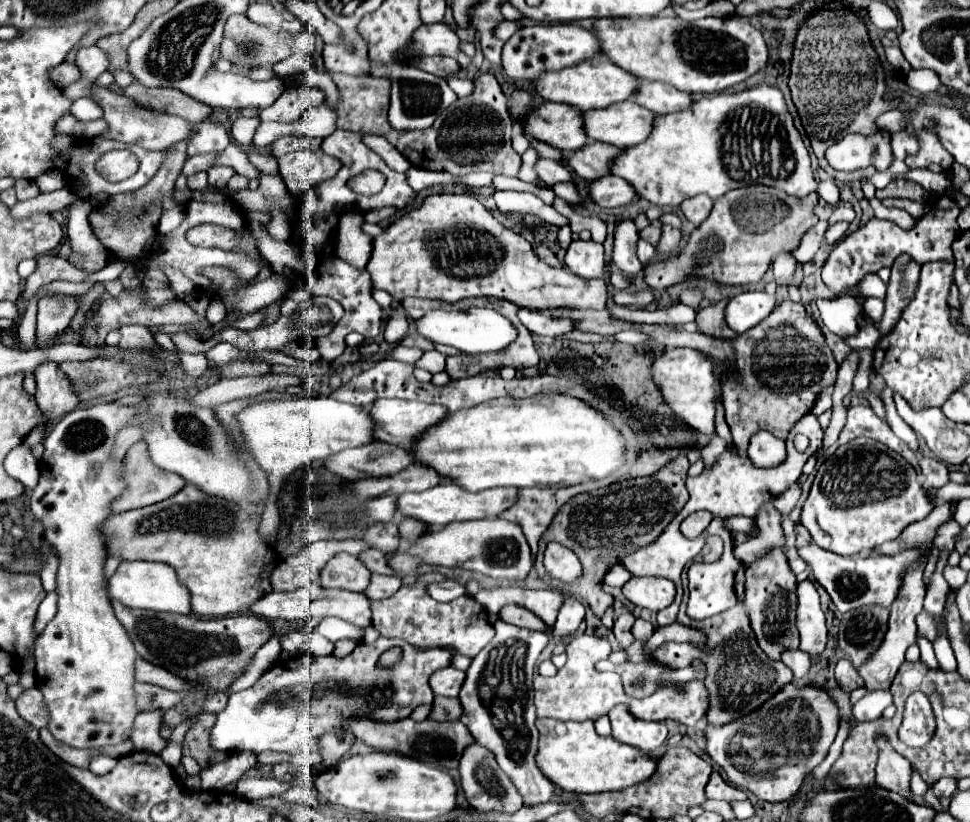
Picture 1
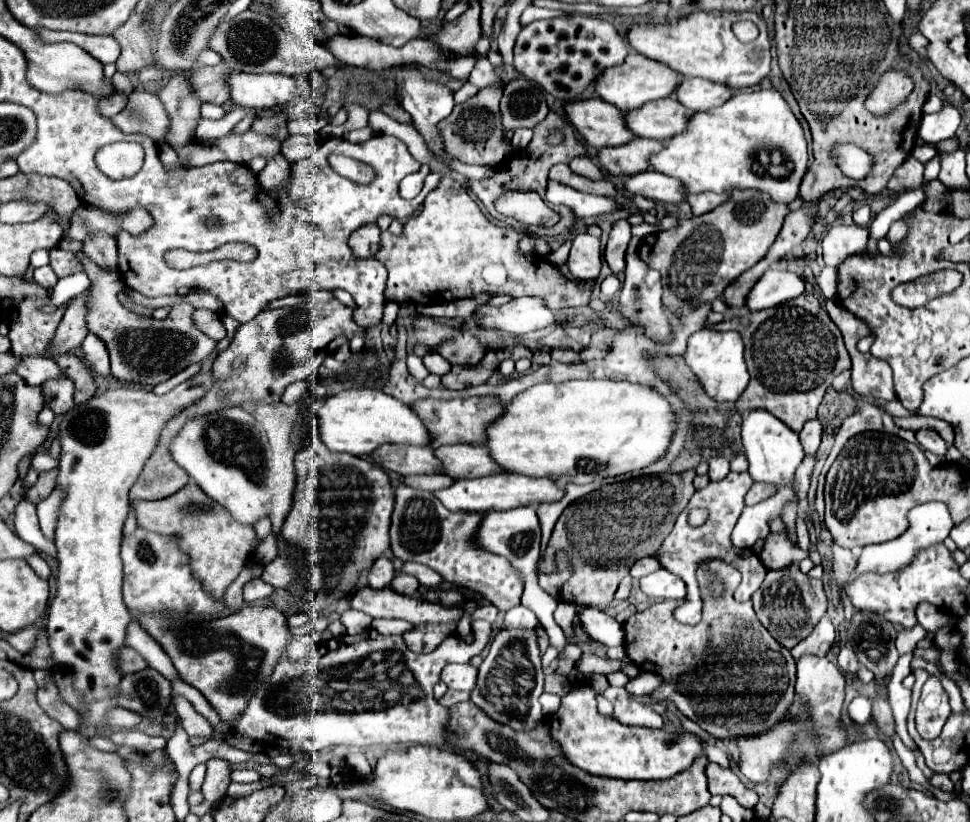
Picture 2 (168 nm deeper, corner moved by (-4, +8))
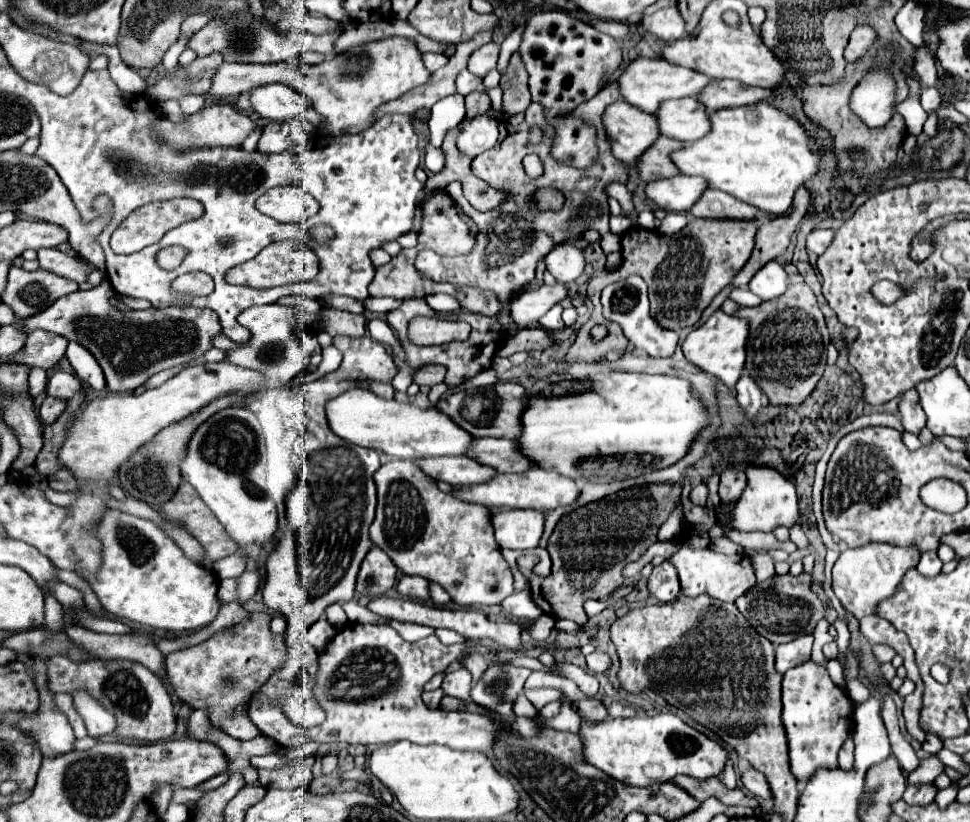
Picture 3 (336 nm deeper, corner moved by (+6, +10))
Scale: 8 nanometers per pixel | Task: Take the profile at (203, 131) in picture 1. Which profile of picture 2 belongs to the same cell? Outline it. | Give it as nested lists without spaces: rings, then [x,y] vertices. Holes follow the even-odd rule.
[[[201,104],[201,116],[209,120],[221,120],[225,116],[225,110],[215,104]]]

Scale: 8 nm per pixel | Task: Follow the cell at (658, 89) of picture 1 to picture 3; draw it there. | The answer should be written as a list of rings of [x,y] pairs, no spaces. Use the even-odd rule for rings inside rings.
[[[713,80],[701,96],[697,96],[705,106],[711,108],[711,112],[721,108],[737,108],[737,106],[749,106],[759,104],[767,100],[773,94],[773,90],[767,88],[751,88],[741,84],[739,80]]]

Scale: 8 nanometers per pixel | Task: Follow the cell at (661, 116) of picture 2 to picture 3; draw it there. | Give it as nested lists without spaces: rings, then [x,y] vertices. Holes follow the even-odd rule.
[[[679,98],[667,100],[657,112],[661,134],[681,140],[695,142],[711,130],[711,112],[697,98]]]

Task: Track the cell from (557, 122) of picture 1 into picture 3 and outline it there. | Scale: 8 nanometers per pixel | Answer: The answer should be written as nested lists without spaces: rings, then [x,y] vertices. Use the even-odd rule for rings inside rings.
[[[623,100],[605,110],[603,124],[611,140],[613,154],[629,166],[635,166],[643,152],[659,138],[657,116],[647,114]]]

